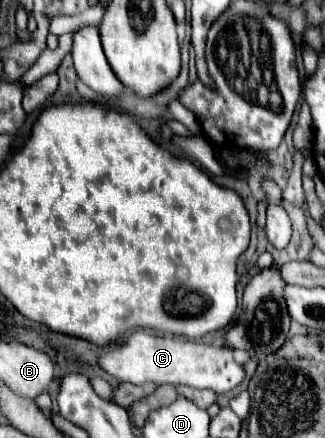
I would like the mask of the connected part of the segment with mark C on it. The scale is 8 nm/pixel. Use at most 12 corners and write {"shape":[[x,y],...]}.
{"shape":[[136,330],[100,366],[120,382],[224,394],[246,378],[230,346]]}

